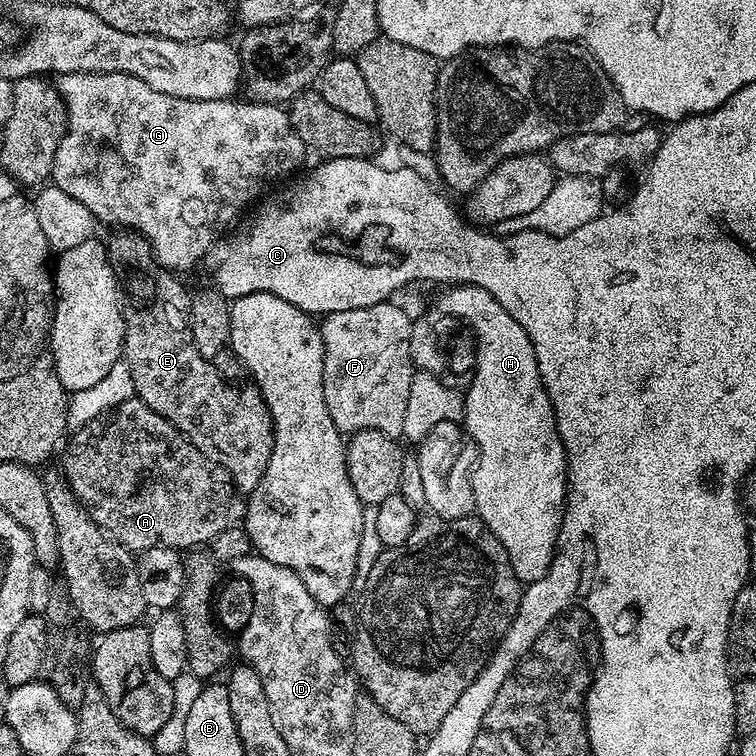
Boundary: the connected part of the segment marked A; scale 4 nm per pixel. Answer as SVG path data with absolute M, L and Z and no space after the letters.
M133 398L122 402L103 418L94 420L86 427L73 431L71 435L72 441L69 442L68 449L64 452L64 465L62 465L66 479L76 491L76 497L80 499L81 504L88 509L88 513L94 518L94 522L98 522L98 526L102 526L104 531L110 533L119 544L126 546L129 552L139 554L158 546L177 550L196 550L207 545L218 534L222 534L222 530L239 525L243 521L245 501L238 498L237 493L227 483L224 485L215 476L217 473L214 471L213 465L193 446L192 441L183 432L179 432L165 416L150 410L150 406L143 404L140 399Z

